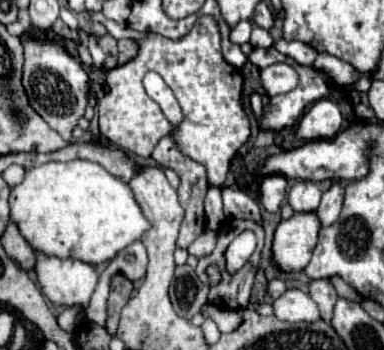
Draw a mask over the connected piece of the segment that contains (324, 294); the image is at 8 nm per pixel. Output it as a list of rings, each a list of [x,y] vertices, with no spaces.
[[[330,278],[310,280],[308,290],[310,290],[310,296],[314,298],[314,302],[316,302],[318,308],[320,308],[322,320],[330,322],[330,318],[332,318],[332,308],[334,308],[334,302],[336,302],[336,290],[334,290],[334,284],[330,282]]]

